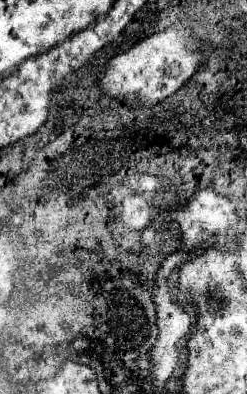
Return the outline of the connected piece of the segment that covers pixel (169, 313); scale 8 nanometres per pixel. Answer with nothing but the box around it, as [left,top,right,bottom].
[152,253,192,377]

